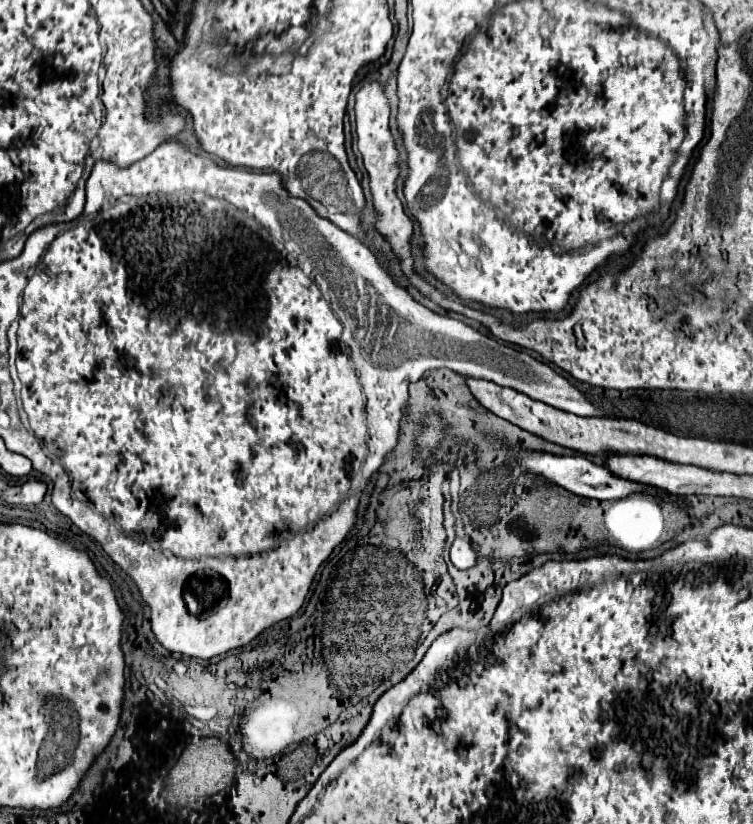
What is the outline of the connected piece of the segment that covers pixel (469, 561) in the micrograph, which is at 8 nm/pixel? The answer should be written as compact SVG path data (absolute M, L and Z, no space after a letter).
M457 538L453 542L453 546L451 546L451 562L459 570L467 570L467 568L475 566L477 552L475 552L475 548L473 548L469 538Z

